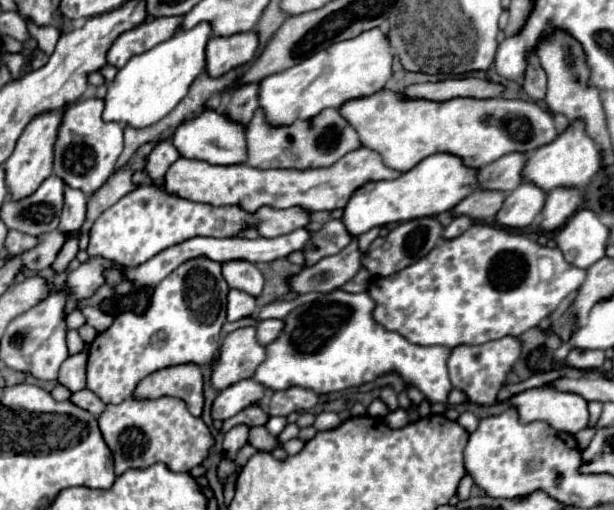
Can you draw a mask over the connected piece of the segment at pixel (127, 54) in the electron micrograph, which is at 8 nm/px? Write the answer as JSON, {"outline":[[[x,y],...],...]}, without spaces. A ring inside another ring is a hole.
{"outline":[[[181,16],[171,18],[155,18],[147,24],[141,24],[129,32],[123,32],[109,48],[107,52],[107,64],[115,68],[123,68],[131,56],[137,56],[141,52],[151,50],[153,46],[169,40],[177,26],[181,24]]]}

